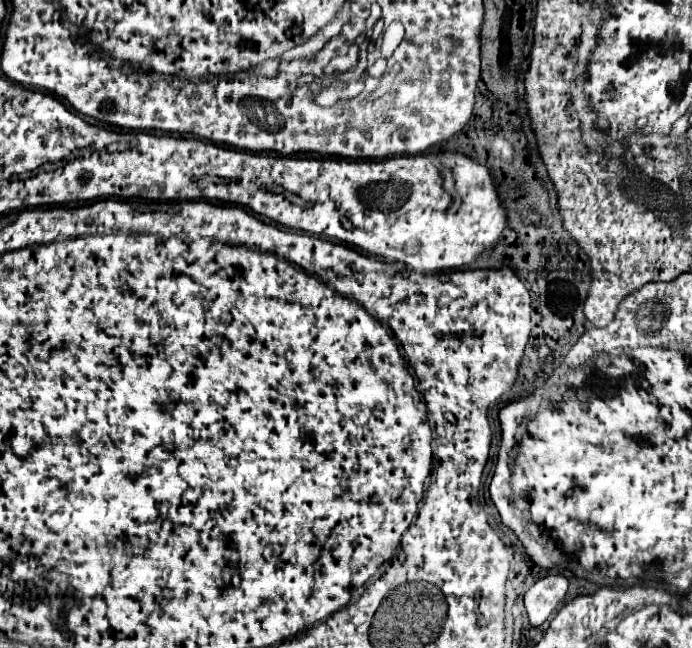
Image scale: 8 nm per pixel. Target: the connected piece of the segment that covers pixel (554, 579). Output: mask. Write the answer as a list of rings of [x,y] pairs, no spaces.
[[[550,574],[546,578],[540,578],[524,596],[530,624],[532,626],[544,624],[566,596],[566,590],[568,580],[562,574]]]

